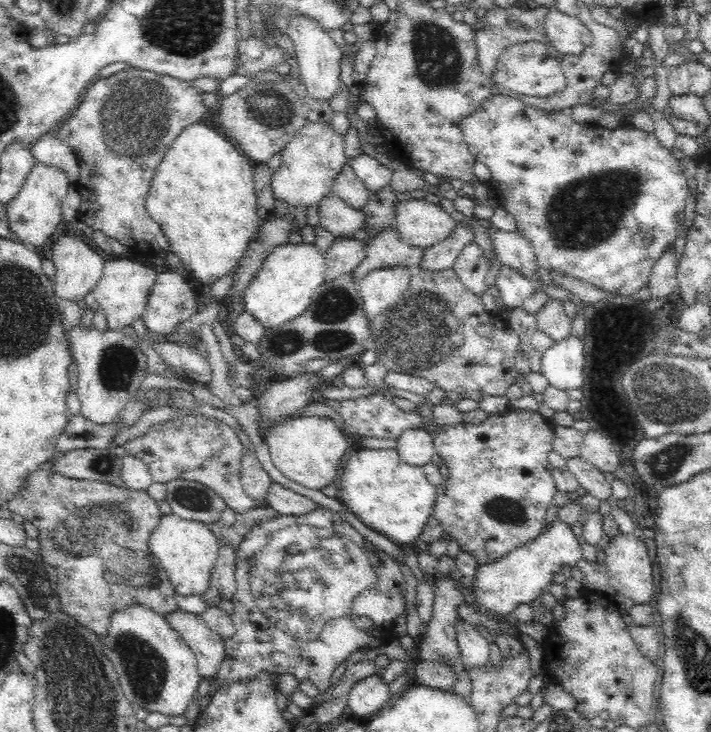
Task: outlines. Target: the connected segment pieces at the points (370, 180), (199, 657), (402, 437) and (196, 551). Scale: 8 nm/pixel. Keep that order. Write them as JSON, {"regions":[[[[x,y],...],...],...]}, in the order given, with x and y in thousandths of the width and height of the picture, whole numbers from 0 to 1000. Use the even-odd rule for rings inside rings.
{"regions":[[[[515,210],[492,217],[492,225],[522,265],[540,260],[543,254],[547,254],[549,246],[554,240],[551,231]]],[[[248,832],[229,843],[271,889],[284,926],[301,926],[316,895],[314,872],[295,861],[283,840]]],[[[594,583],[565,586],[557,598],[561,627],[575,635],[596,637],[612,622],[610,598]]],[[[245,701],[229,704],[211,731],[212,755],[233,780],[245,807],[259,814],[284,814],[293,807],[308,742],[308,732],[295,719],[277,710],[259,710]]]]}

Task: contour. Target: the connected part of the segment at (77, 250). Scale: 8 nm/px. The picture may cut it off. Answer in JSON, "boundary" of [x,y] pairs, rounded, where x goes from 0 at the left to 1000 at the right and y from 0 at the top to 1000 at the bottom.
{"boundary":[[[87,322],[75,337],[77,361],[75,398],[86,411],[108,417],[129,400],[143,377],[148,355],[127,342],[113,325]]]}

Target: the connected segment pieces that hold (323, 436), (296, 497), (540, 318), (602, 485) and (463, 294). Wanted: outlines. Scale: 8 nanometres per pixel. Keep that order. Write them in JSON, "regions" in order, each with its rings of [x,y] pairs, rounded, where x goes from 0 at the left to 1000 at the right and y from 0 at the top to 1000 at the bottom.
{"regions":[[[[447,568],[421,570],[390,579],[376,590],[374,604],[388,639],[416,661],[443,671],[475,660],[481,623],[487,623],[487,615],[494,608],[473,577]]],[[[385,657],[377,668],[374,686],[390,701],[398,704],[423,704],[447,691],[436,679]]],[[[772,407],[752,428],[755,452],[768,456],[779,469],[797,464],[805,458],[806,437],[793,428],[792,413]]],[[[814,624],[799,626],[795,633],[817,667],[821,667],[820,672],[828,672],[842,683],[852,683],[861,675],[859,663],[850,654],[850,646],[834,634]]],[[[636,367],[622,370],[599,370],[599,369],[582,369],[574,396],[568,399],[567,407],[551,421],[537,426],[529,436],[520,441],[520,469],[519,471],[526,475],[529,481],[530,495],[546,504],[547,508],[557,508],[561,511],[575,512],[579,515],[589,515],[603,522],[608,522],[612,529],[617,529],[624,536],[637,536],[651,544],[664,544],[668,548],[677,548],[682,541],[709,541],[716,527],[726,526],[729,516],[729,505],[723,499],[723,489],[727,484],[729,470],[731,470],[731,462],[726,458],[726,454],[720,449],[716,451],[710,436],[703,430],[693,430],[688,428],[677,407],[664,398],[660,398],[646,378],[641,370]]]]}

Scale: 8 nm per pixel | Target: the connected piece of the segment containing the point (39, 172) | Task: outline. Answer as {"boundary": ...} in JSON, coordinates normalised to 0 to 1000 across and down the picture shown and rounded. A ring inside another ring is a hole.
{"boundary":[[[53,223],[42,238],[38,238],[31,257],[11,276],[7,276],[6,287],[10,295],[11,314],[20,321],[20,328],[32,331],[45,340],[62,339],[76,317],[84,309],[87,301],[87,275],[93,270],[97,255],[97,245],[87,234],[76,228]]]}

